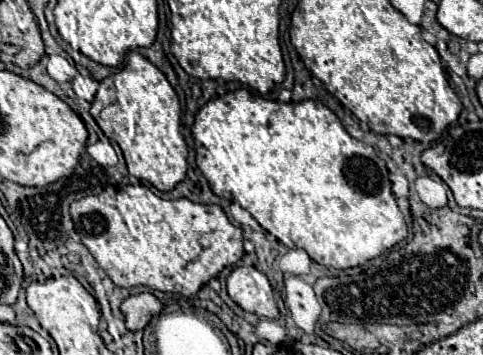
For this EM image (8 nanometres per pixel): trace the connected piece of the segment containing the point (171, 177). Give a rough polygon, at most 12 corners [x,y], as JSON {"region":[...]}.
{"region":[[142,54],[100,80],[90,114],[132,176],[186,176],[178,96]]}

